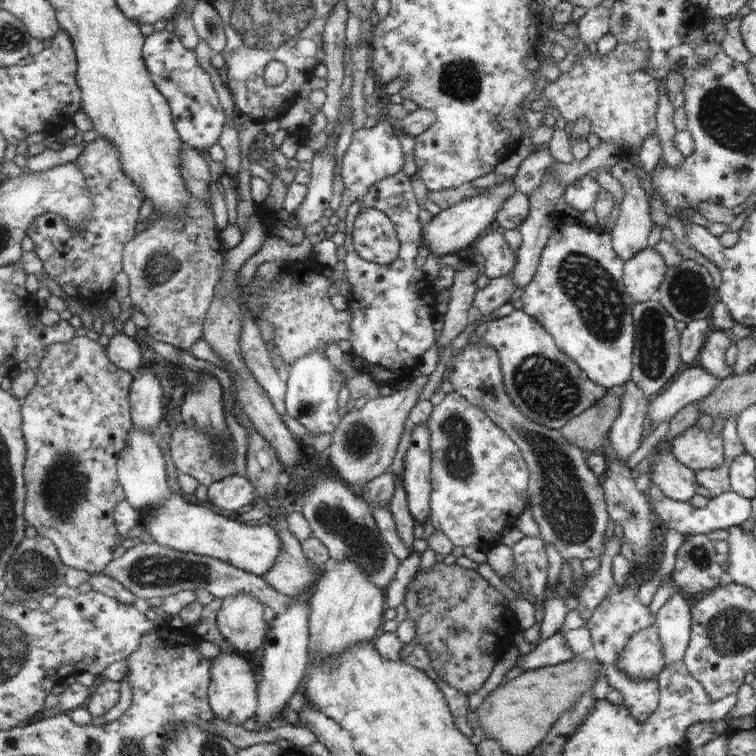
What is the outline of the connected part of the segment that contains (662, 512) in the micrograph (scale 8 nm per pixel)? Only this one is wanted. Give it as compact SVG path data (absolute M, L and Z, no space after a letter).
M729 491L715 498L709 499L706 506L701 509L694 508L689 501L679 502L663 497L660 500L649 499L649 506L658 516L658 521L663 522L669 530L679 532L681 536L694 534L705 535L713 530L723 530L729 526L740 525L743 520L751 516L750 501L733 491Z

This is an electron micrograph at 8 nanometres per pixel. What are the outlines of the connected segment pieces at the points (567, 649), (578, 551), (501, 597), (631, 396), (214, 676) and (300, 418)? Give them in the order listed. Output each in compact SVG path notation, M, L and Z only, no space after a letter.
M559 632L554 634L549 640L540 642L531 654L519 656L516 660L516 664L519 664L523 671L529 671L553 665L559 666L559 664L565 664L565 662L573 660L575 655L574 649L571 648L570 644L567 644L565 636Z
M472 335L466 347L459 352L453 360L451 366L452 373L448 377L454 392L459 392L463 398L467 398L471 404L483 408L487 416L495 421L509 434L509 436L522 449L523 456L527 460L530 468L529 503L532 510L532 518L537 524L544 541L559 550L559 554L564 559L578 558L581 561L590 558L601 558L601 542L605 534L605 522L607 513L605 512L606 500L603 500L603 490L595 472L587 464L587 452L573 446L567 442L566 436L558 430L553 430L529 420L523 412L513 404L511 396L507 394L506 384L503 380L503 367L499 360L499 352L489 346L487 342L473 342Z
M437 562L429 570L418 570L406 589L403 602L407 610L407 620L415 624L414 639L429 652L433 659L433 668L439 676L456 689L468 694L475 694L483 688L487 678L491 676L499 656L515 645L514 638L521 631L517 619L511 615L509 600L502 592L498 592L481 576L479 571L463 569L461 565L447 565Z
M633 382L622 385L623 393L619 396L619 412L607 435L609 446L619 462L627 462L627 458L637 450L643 434L643 420L647 408L647 396Z
M221 649L212 661L209 688L211 708L216 716L225 720L227 724L243 726L249 718L257 714L257 708L259 708L259 683L248 664L248 658L234 649L230 651Z
M311 352L290 367L286 396L288 414L313 434L335 434L342 421L339 414L340 392L347 382L341 370L337 370L323 352Z

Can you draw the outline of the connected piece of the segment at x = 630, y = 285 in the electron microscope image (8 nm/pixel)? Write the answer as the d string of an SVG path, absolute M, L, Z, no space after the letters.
M649 246L623 261L622 281L633 303L656 297L657 288L665 276L663 258Z

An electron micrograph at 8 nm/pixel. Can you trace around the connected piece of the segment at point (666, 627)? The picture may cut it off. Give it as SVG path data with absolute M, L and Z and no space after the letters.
M679 590L665 600L655 612L659 644L663 646L663 668L682 662L690 635L689 606Z

